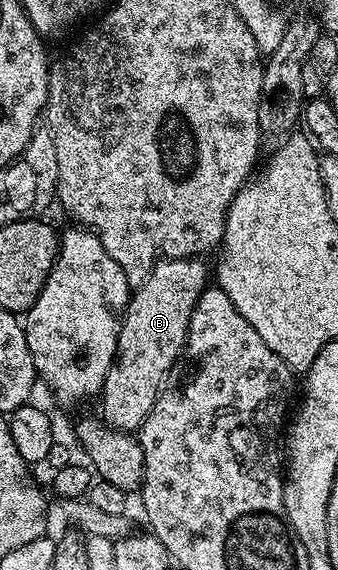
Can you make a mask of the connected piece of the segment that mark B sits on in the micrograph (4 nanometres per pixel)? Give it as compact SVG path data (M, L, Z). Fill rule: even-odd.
M198 257L159 259L143 283L137 284L122 316L118 352L102 386L100 418L118 431L134 433L152 413L166 378L185 346L194 306L208 286L206 267Z

